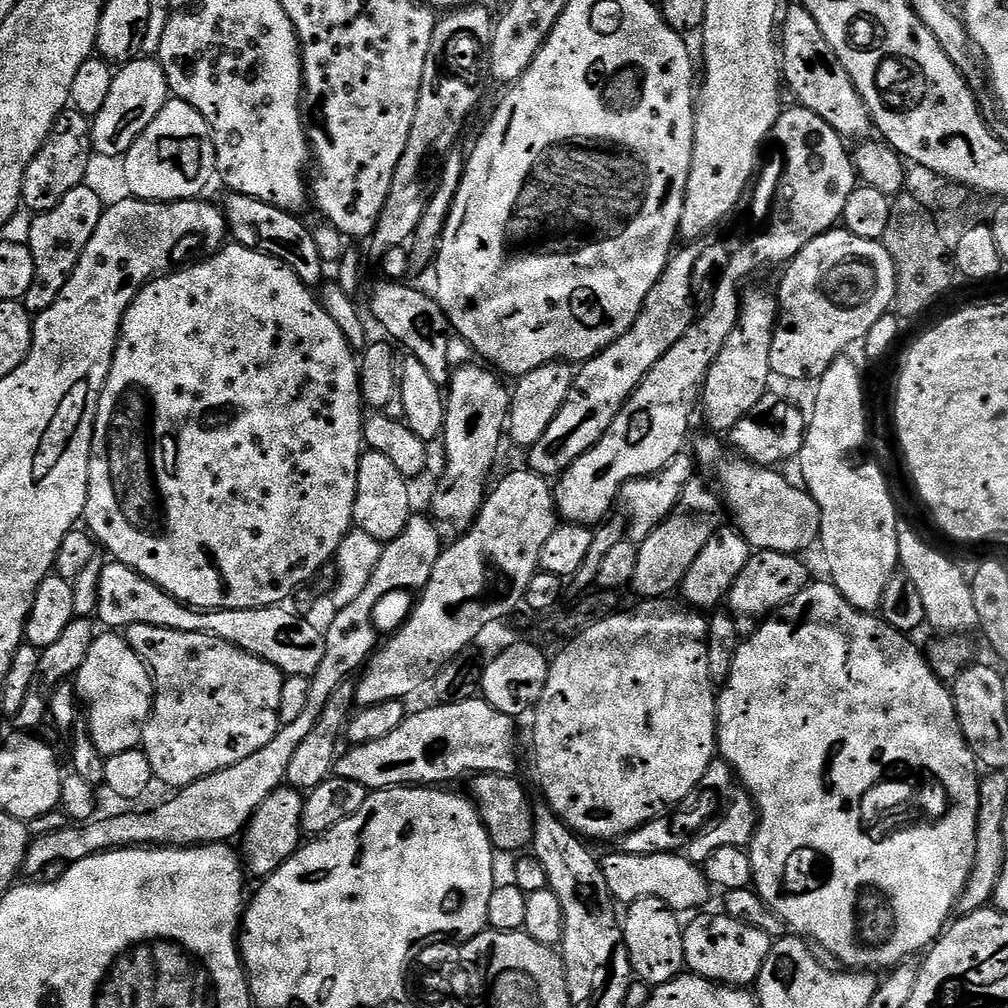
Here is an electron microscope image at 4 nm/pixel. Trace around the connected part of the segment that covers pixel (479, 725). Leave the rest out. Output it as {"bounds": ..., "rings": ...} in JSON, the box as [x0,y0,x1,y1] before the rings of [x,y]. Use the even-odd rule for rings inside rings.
{"bounds":[335,698,516,790],"rings":[[[473,698],[466,702],[445,704],[436,702],[433,708],[424,708],[421,712],[405,715],[402,726],[378,742],[366,742],[349,747],[348,753],[336,761],[335,775],[362,782],[369,790],[399,788],[401,786],[444,786],[447,780],[465,778],[482,772],[497,772],[511,776],[516,768],[516,724],[513,717],[494,710],[483,698]]]}

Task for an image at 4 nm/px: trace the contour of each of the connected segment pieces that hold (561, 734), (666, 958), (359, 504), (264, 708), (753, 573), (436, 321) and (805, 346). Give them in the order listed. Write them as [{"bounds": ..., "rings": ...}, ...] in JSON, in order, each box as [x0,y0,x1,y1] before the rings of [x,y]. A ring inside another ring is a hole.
[{"bounds":[532,599,717,840],"rings":[[[649,599],[641,603],[641,608],[633,612],[620,610],[604,620],[589,623],[583,630],[577,631],[572,641],[555,657],[551,657],[546,678],[546,690],[536,703],[534,717],[536,725],[532,728],[532,744],[536,747],[536,772],[544,779],[548,787],[546,803],[559,820],[564,821],[573,832],[592,840],[616,840],[637,832],[658,816],[675,809],[702,782],[706,770],[717,759],[716,743],[716,701],[717,689],[712,683],[710,662],[708,661],[708,620],[699,611],[679,603],[671,604],[671,599]]]},{"bounds":[622,898,685,986],"rings":[[[642,898],[627,905],[622,916],[626,964],[641,984],[655,986],[670,982],[685,971],[684,924],[681,917],[658,898]]]},{"bounds":[352,450,414,542],"rings":[[[371,450],[365,451],[358,466],[358,486],[352,515],[355,527],[381,542],[398,538],[398,534],[406,530],[408,519],[414,515],[412,496],[408,493],[408,488],[409,481],[398,474],[398,469],[384,455]]]},{"bounds":[126,626,284,790],"rings":[[[130,626],[126,630],[128,645],[136,651],[152,673],[154,681],[154,699],[152,701],[152,716],[144,725],[144,738],[142,747],[146,758],[150,758],[152,775],[157,781],[169,784],[172,790],[185,788],[187,784],[198,782],[198,778],[206,778],[218,770],[226,770],[226,766],[234,766],[234,762],[242,762],[242,758],[250,758],[250,754],[265,748],[275,738],[282,725],[280,722],[280,703],[282,702],[282,686],[284,685],[284,673],[278,671],[270,662],[226,642],[222,638],[214,638],[197,632],[183,632],[182,630],[166,630],[162,626]]]},{"bounds":[726,552,808,638],"rings":[[[757,552],[742,566],[742,574],[734,582],[726,601],[727,611],[732,613],[741,637],[747,638],[777,610],[789,604],[794,597],[808,587],[808,568],[799,555],[790,552]]]},{"bounds":[370,280,454,385],"rings":[[[381,280],[372,290],[370,310],[375,320],[386,330],[386,335],[395,343],[400,342],[411,356],[418,358],[434,382],[447,385],[454,371],[448,357],[448,342],[451,338],[451,324],[441,310],[435,297],[406,286],[402,282]]]},{"bounds":[770,226,896,380],"rings":[[[837,226],[832,231],[823,232],[818,238],[814,238],[794,259],[788,261],[783,272],[784,277],[780,280],[780,292],[778,291],[776,329],[770,346],[770,366],[774,374],[782,374],[787,378],[815,380],[820,377],[839,356],[845,355],[849,351],[848,347],[851,344],[859,345],[864,336],[870,334],[870,326],[874,326],[874,322],[878,322],[878,318],[889,315],[896,298],[896,267],[890,254],[884,249],[883,243],[870,238],[858,238],[858,234],[850,234],[843,226]]]}]

